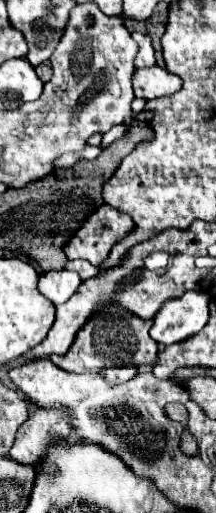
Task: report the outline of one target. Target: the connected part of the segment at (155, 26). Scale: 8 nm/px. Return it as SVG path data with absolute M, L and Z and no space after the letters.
M150 17L148 21L142 21L142 23L136 23L136 21L130 23L130 25L134 25L134 29L138 29L142 33L148 33L152 37L152 43L154 43L154 49L156 49L156 61L158 61L160 67L166 65L166 61L162 57L162 45L160 45L160 35L164 31L164 23L166 21L162 17Z

